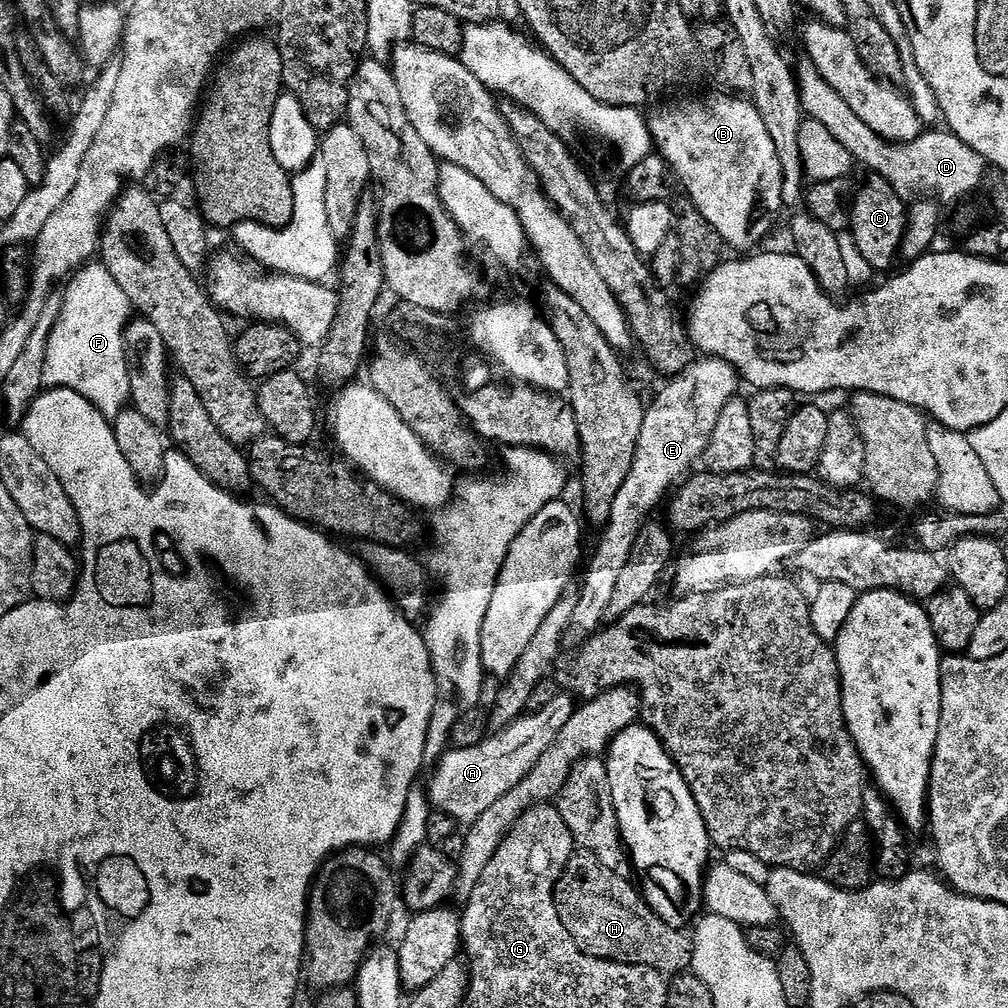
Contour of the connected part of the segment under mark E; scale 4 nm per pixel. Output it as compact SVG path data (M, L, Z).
M707 357L666 383L668 385L657 394L652 404L647 405L631 472L613 503L609 532L599 544L584 588L579 591L571 625L574 632L591 635L601 629L602 620L607 617L609 604L613 601L619 575L629 561L637 536L668 490L670 492L682 484L698 466L697 462L705 457L718 426L717 420L708 418L710 414L722 417L725 407L737 397L738 382L740 375L732 364Z

